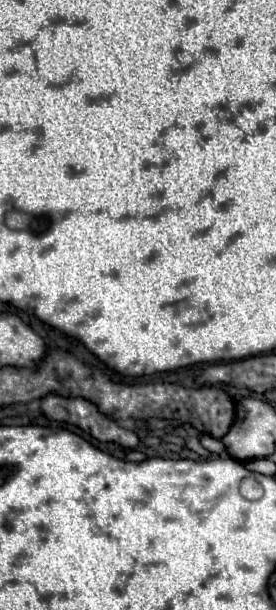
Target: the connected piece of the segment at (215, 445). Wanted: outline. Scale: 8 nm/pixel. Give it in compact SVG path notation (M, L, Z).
M203 435L202 438L200 439L200 442L202 446L209 450L210 452L219 454L220 456L225 458L232 459L224 445L221 443L220 439L215 439L211 436Z

